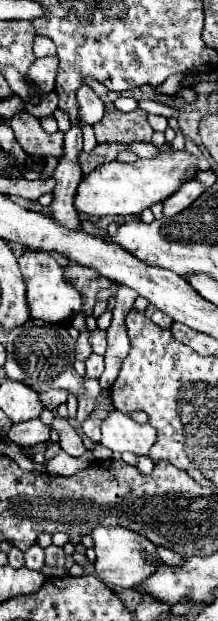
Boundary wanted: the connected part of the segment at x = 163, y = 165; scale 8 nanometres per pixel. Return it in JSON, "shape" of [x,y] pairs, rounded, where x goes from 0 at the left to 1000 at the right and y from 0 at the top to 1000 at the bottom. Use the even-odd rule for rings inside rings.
{"shape":[[[739,242],[729,254],[638,254],[610,264],[537,258],[482,261],[372,290],[344,316],[344,335],[353,341],[408,348],[628,348],[665,335],[702,332],[711,325],[748,325],[766,316],[812,309],[821,300],[858,290],[858,267],[876,264],[904,264],[885,248],[803,242]]]}

